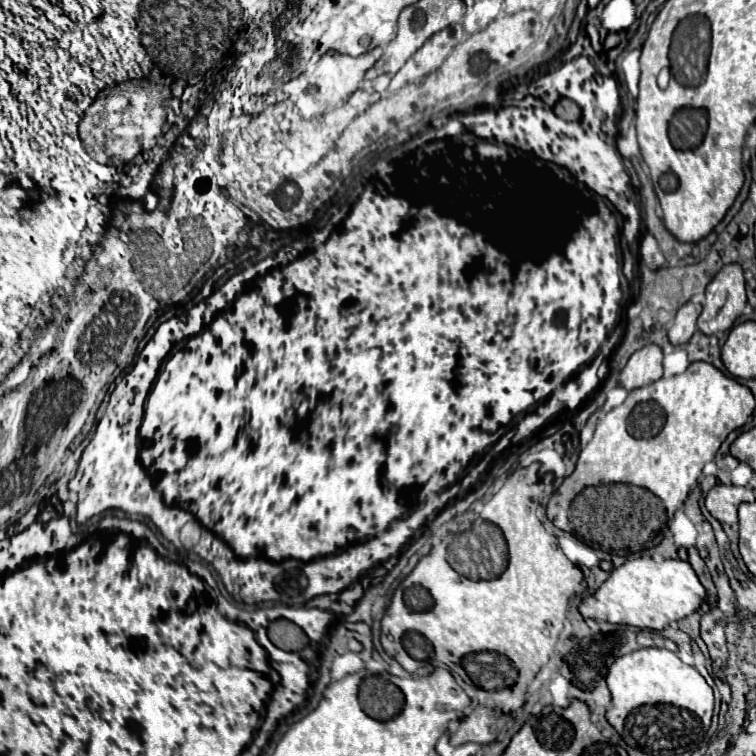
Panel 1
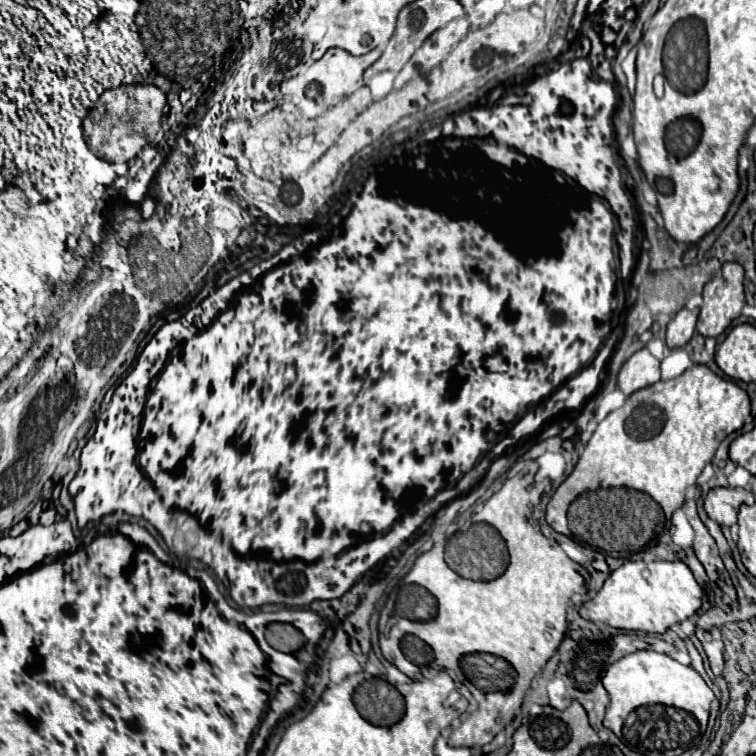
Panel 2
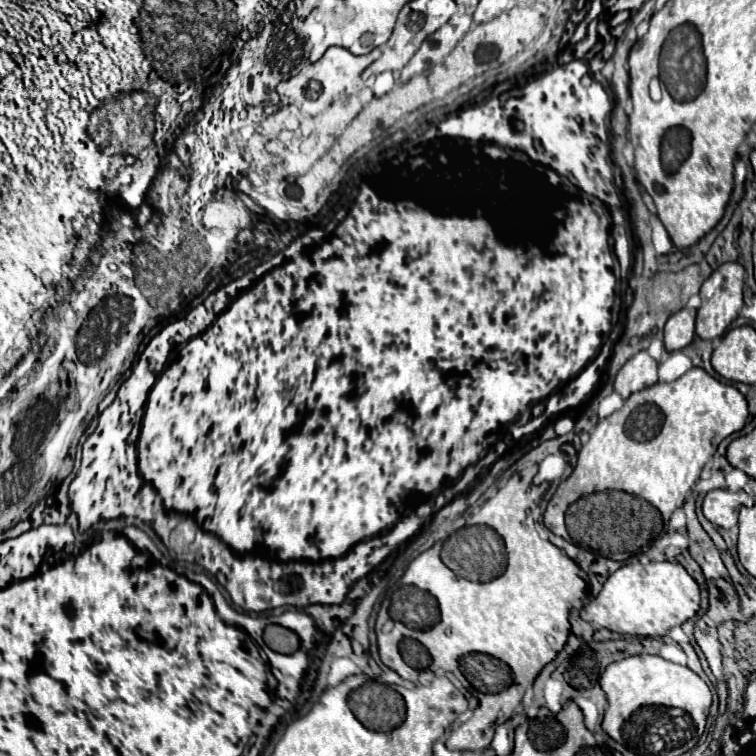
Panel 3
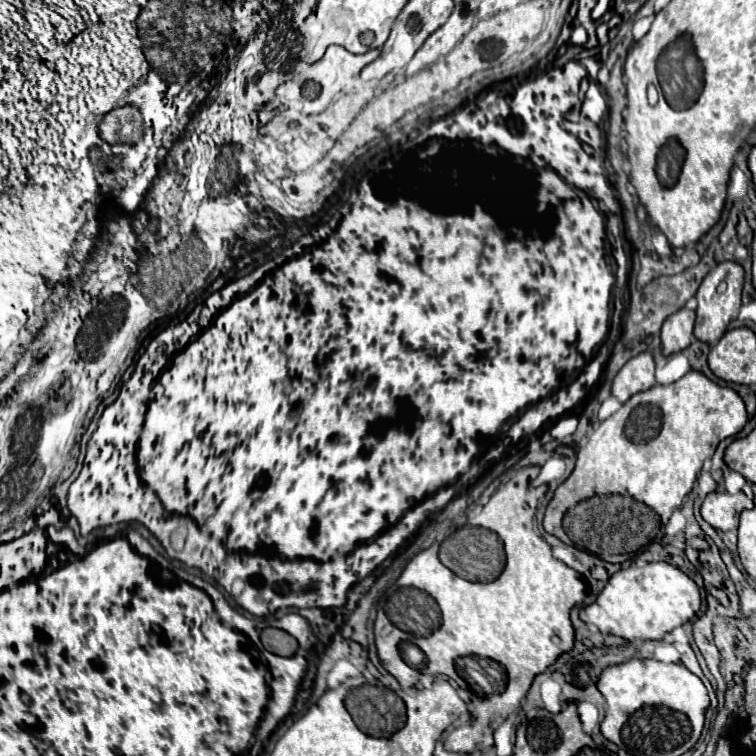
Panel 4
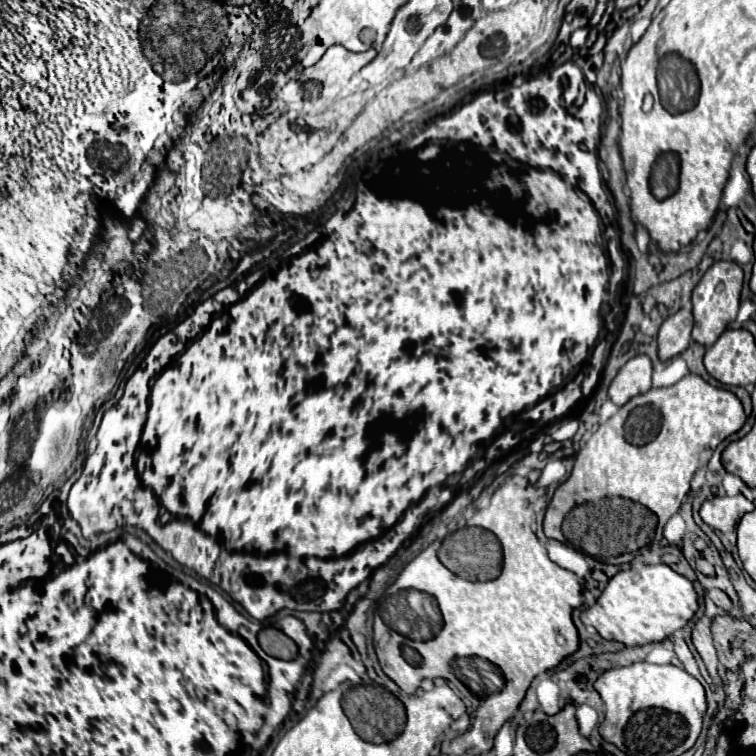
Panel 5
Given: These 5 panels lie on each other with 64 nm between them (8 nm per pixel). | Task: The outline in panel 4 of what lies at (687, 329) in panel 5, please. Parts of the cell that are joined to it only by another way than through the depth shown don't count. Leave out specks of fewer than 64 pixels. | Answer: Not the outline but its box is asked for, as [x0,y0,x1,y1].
[662,308,694,356]

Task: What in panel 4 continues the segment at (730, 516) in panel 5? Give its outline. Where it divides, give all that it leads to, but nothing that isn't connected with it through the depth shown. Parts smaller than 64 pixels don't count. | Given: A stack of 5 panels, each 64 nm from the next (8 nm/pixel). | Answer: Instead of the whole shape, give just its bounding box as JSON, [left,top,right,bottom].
[702,492,754,532]

